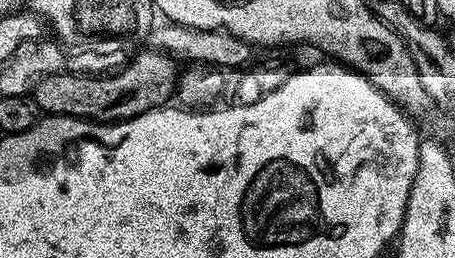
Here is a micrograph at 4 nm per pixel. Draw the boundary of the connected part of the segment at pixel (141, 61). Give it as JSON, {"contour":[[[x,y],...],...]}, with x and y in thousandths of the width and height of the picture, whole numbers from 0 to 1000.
{"contour":[[[308,194],[284,244],[226,295],[169,295],[147,271],[86,310],[75,384],[90,438],[165,450],[171,465],[253,473],[284,465],[334,419],[367,407],[380,384],[391,306],[391,248],[374,217],[341,194]]]}

